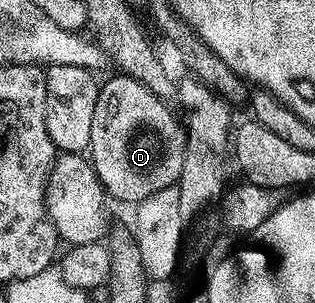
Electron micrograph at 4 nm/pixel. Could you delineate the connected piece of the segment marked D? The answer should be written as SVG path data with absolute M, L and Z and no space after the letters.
M115 77L100 86L88 150L105 191L120 202L135 204L179 183L186 131L181 119L172 115L168 107L171 105L165 99L150 92L137 78Z

